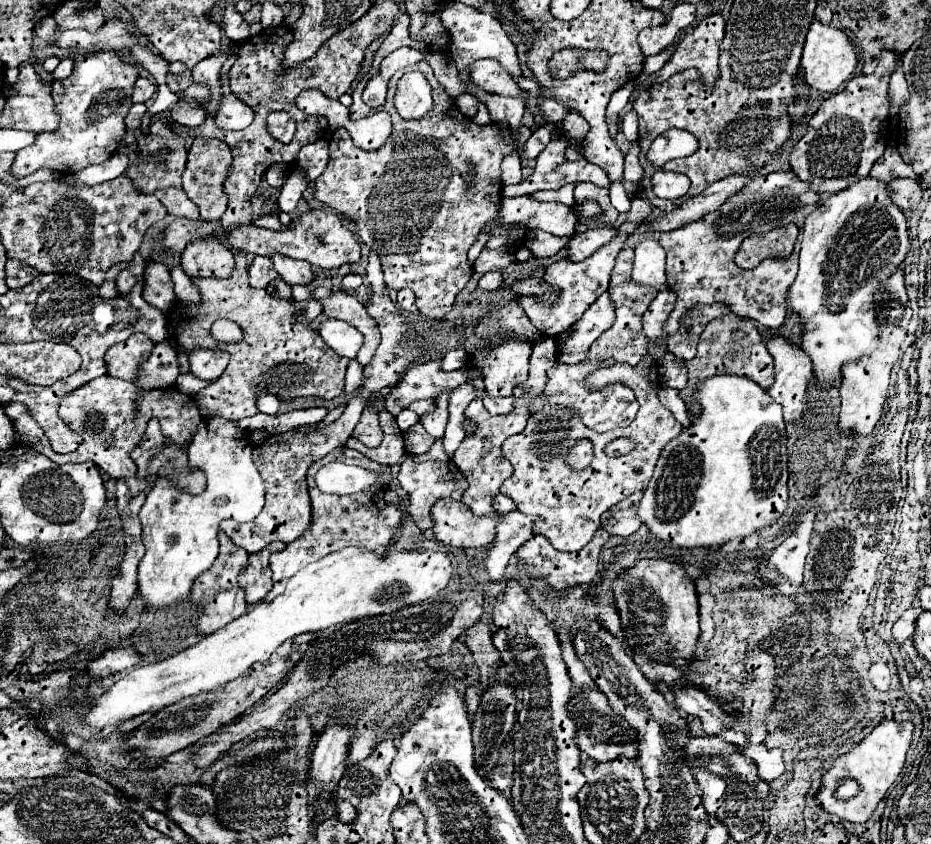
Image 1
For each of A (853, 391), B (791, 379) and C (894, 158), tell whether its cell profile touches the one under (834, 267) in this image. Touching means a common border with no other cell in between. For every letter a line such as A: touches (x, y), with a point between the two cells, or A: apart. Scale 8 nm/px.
A: touches (875, 321)
B: touches (809, 357)
C: touches (877, 179)

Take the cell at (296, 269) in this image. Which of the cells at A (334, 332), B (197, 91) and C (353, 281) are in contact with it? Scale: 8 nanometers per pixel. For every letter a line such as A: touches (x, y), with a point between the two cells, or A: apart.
A: apart
B: apart
C: apart

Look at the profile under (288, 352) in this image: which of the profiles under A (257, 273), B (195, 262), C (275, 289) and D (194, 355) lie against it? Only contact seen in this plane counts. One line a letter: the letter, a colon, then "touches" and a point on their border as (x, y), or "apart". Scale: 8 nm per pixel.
A: touches (248, 279)
B: touches (220, 278)
C: touches (277, 297)
D: touches (215, 348)

